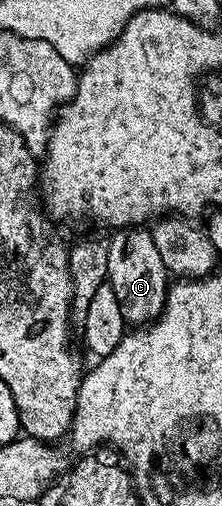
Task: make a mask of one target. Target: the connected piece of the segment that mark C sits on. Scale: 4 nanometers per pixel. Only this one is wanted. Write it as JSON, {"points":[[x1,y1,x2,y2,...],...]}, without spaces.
{"points":[[121,228,114,238,108,239,107,284,119,300,126,323,133,328,141,328,159,318,169,295,171,275,155,248,152,233,145,228]]}

